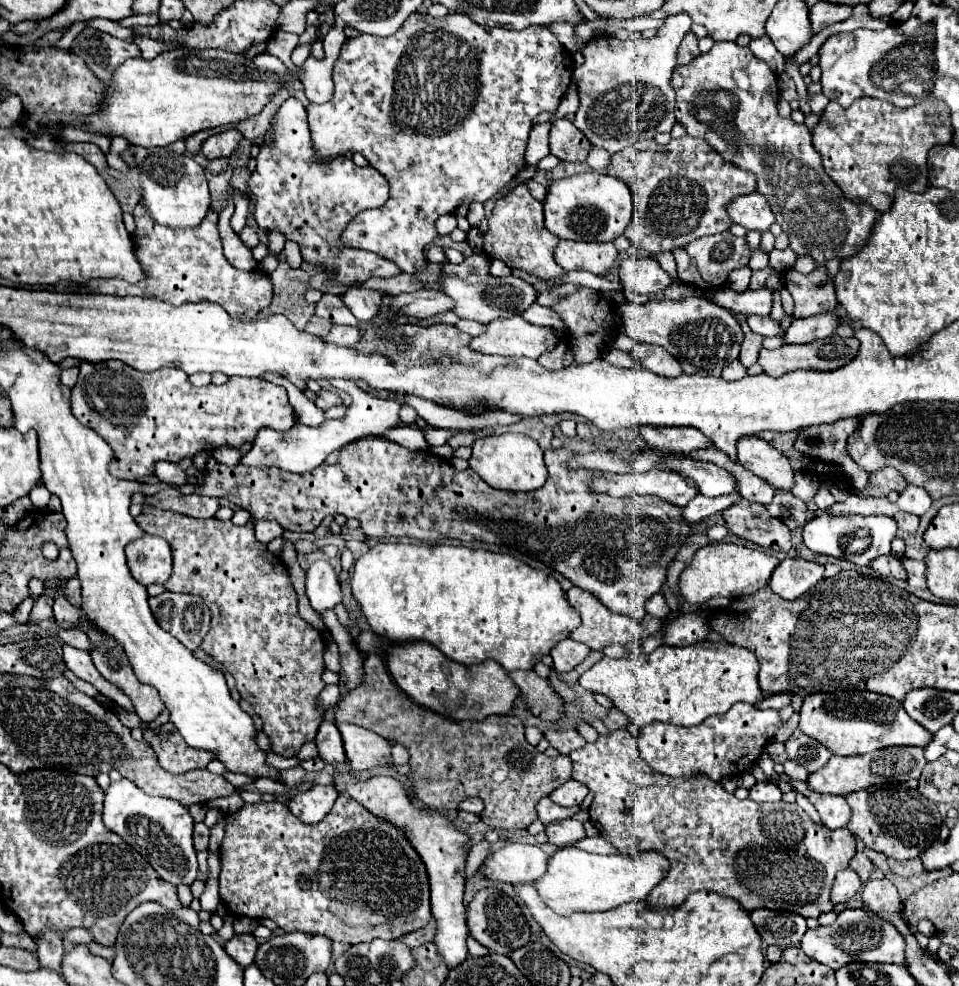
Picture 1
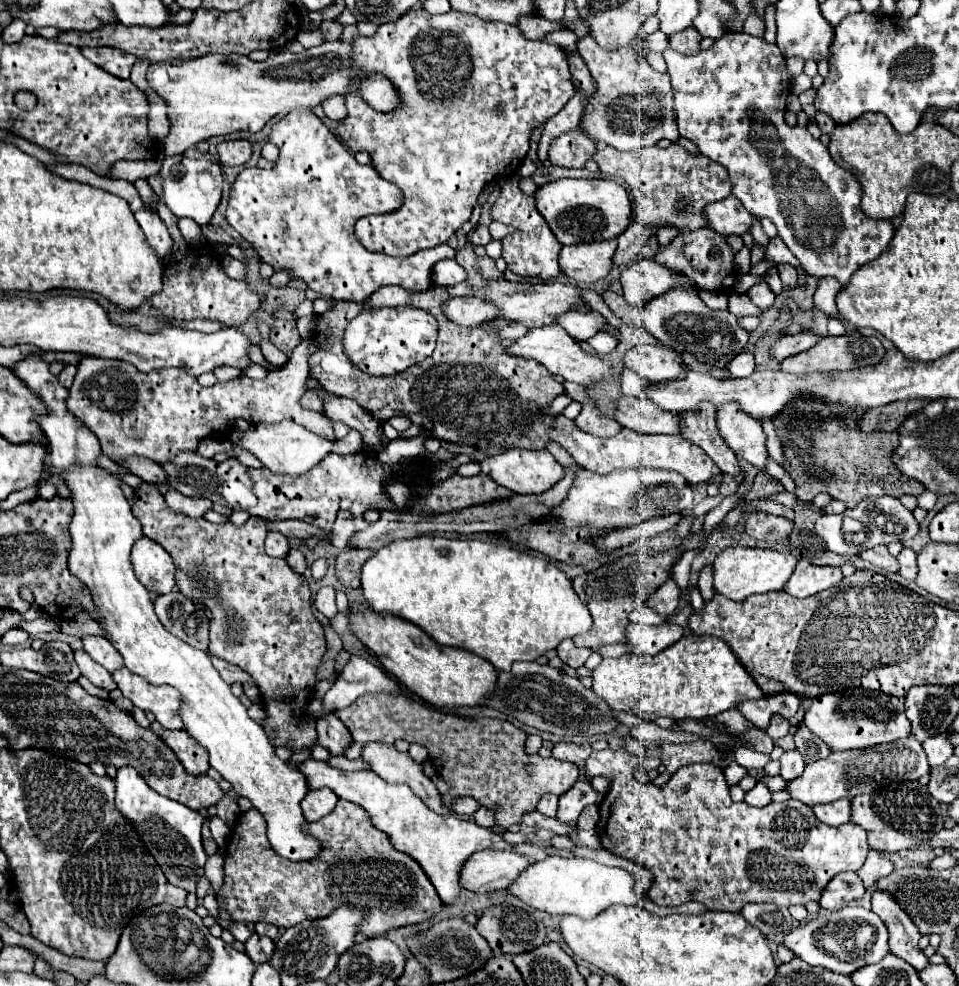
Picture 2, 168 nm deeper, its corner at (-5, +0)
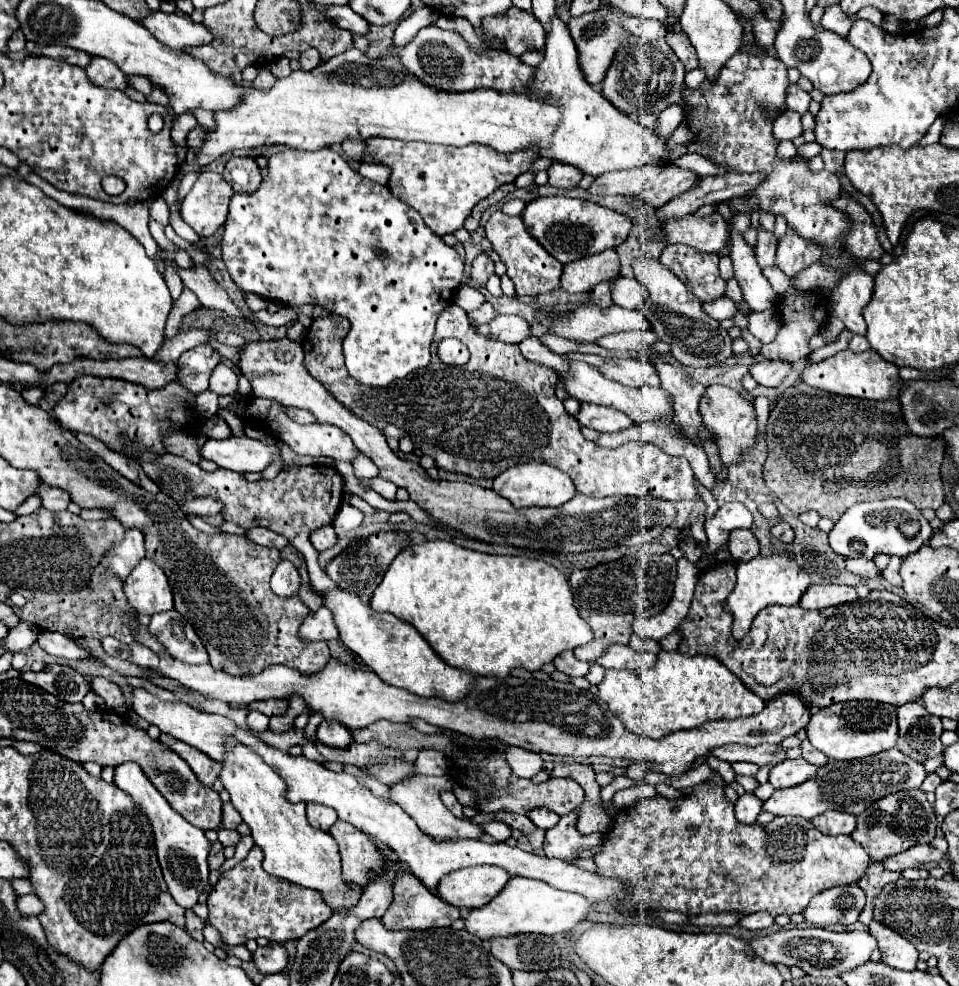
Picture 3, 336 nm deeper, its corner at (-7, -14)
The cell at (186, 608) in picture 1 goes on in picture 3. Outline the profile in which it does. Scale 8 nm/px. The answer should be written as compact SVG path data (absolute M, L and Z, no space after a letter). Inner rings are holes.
M177 610L161 612L151 616L149 632L157 636L157 640L169 650L169 654L187 664L207 664L209 654L189 624L189 620Z

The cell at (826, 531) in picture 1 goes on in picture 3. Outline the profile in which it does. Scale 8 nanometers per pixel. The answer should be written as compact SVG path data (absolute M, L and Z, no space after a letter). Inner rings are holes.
M887 498L879 502L861 502L849 508L839 522L835 522L833 530L829 532L829 546L835 554L843 558L875 558L877 554L889 554L889 556L909 556L917 552L929 538L933 530L929 522L921 516L921 512L903 498ZM915 526L917 534L913 538L907 538L903 534L903 528Z

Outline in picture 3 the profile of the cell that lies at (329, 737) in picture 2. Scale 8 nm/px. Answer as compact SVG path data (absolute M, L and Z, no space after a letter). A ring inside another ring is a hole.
M323 720L317 728L317 740L331 746L331 748L337 748L337 750L343 750L347 748L353 738L351 738L351 732L347 726L341 726L337 722L329 722L329 720Z

